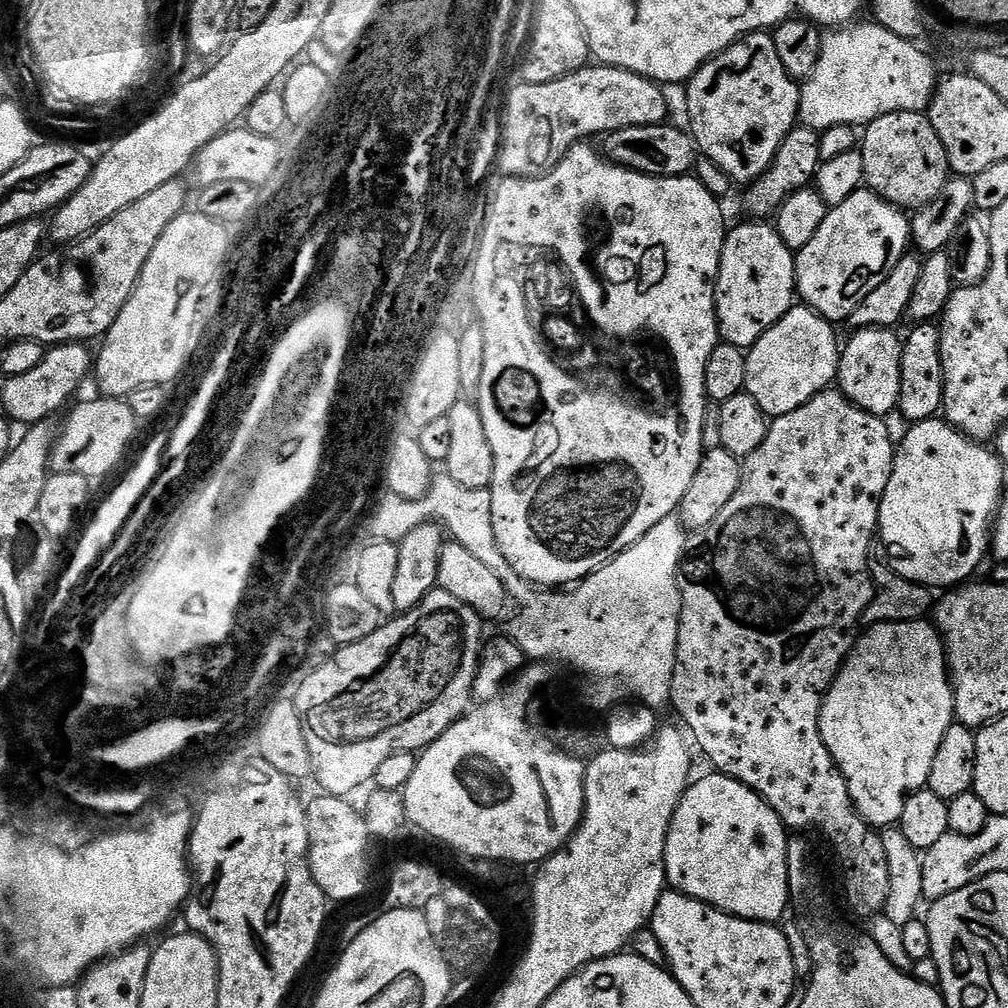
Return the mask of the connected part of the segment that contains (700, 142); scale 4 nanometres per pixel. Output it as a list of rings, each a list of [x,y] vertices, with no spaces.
[[[767,31],[751,32],[735,40],[714,59],[707,60],[687,81],[688,120],[692,123],[690,135],[699,155],[704,156],[720,172],[725,172],[736,184],[747,186],[758,179],[774,162],[784,139],[797,127],[800,114],[801,85],[786,74],[786,66],[778,59],[771,35]]]

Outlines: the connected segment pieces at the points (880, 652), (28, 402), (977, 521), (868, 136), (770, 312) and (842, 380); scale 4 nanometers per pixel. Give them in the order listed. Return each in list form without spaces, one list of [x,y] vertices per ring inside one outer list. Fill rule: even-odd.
[[[931,619],[874,624],[867,631],[857,639],[855,648],[848,655],[843,667],[840,668],[839,675],[836,676],[835,683],[824,697],[824,706],[820,711],[820,729],[823,741],[826,742],[826,750],[830,750],[834,762],[846,778],[848,789],[852,794],[852,800],[856,803],[856,809],[860,812],[860,817],[873,828],[883,830],[899,825],[902,810],[909,796],[921,791],[927,785],[930,778],[930,766],[934,766],[934,754],[938,754],[938,746],[942,746],[942,738],[946,738],[946,730],[950,730],[950,726],[956,720],[956,689],[953,688],[950,679],[948,658],[944,651],[944,638]]]
[[[83,343],[57,344],[44,353],[42,362],[26,374],[7,377],[4,384],[4,408],[9,421],[31,426],[40,420],[55,417],[56,411],[75,394],[84,379],[89,379],[94,368],[93,353],[88,353]]]
[[[943,418],[923,420],[912,424],[909,429],[898,440],[890,482],[880,500],[878,540],[888,551],[887,564],[902,578],[915,584],[926,584],[933,590],[948,590],[971,581],[984,555],[989,555],[990,529],[1000,500],[1006,494],[1006,464],[991,447],[965,436]]]
[[[895,112],[870,122],[863,129],[859,151],[864,163],[864,184],[901,210],[919,210],[932,203],[950,179],[942,138],[938,138],[924,112]]]
[[[768,222],[740,224],[724,237],[720,259],[720,273],[716,279],[716,325],[720,327],[720,340],[745,350],[754,346],[770,326],[774,326],[794,307],[797,299],[796,258],[793,249],[787,248],[775,227]]]
[[[861,328],[843,345],[838,388],[854,406],[881,418],[897,411],[902,390],[902,340],[890,328]]]

